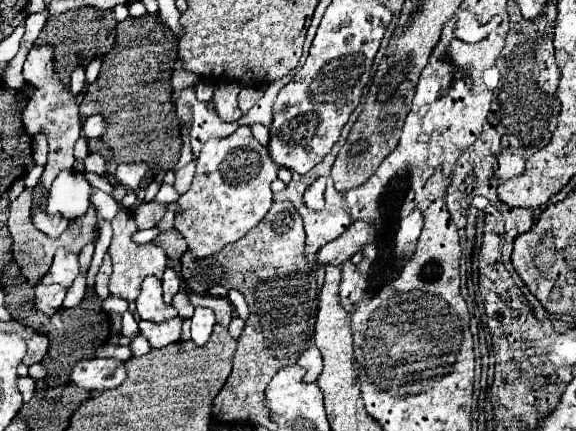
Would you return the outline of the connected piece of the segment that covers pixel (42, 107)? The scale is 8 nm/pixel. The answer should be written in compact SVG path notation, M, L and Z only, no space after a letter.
M35 45L29 55L27 55L27 61L23 65L23 77L27 83L35 85L35 93L29 97L27 101L27 107L23 111L23 123L25 123L25 129L29 131L29 135L35 135L35 133L47 133L49 135L49 161L45 165L45 171L41 175L41 189L31 187L31 199L39 197L39 205L31 211L31 221L33 225L47 233L47 235L61 235L63 231L68 228L69 221L63 219L61 215L49 215L47 213L47 197L49 197L49 187L51 183L55 181L55 177L65 171L65 169L71 170L75 162L73 157L73 145L75 141L79 139L81 135L81 117L79 117L79 109L77 109L77 101L73 99L71 91L63 87L63 83L57 79L57 75L53 73L53 53L47 45Z

